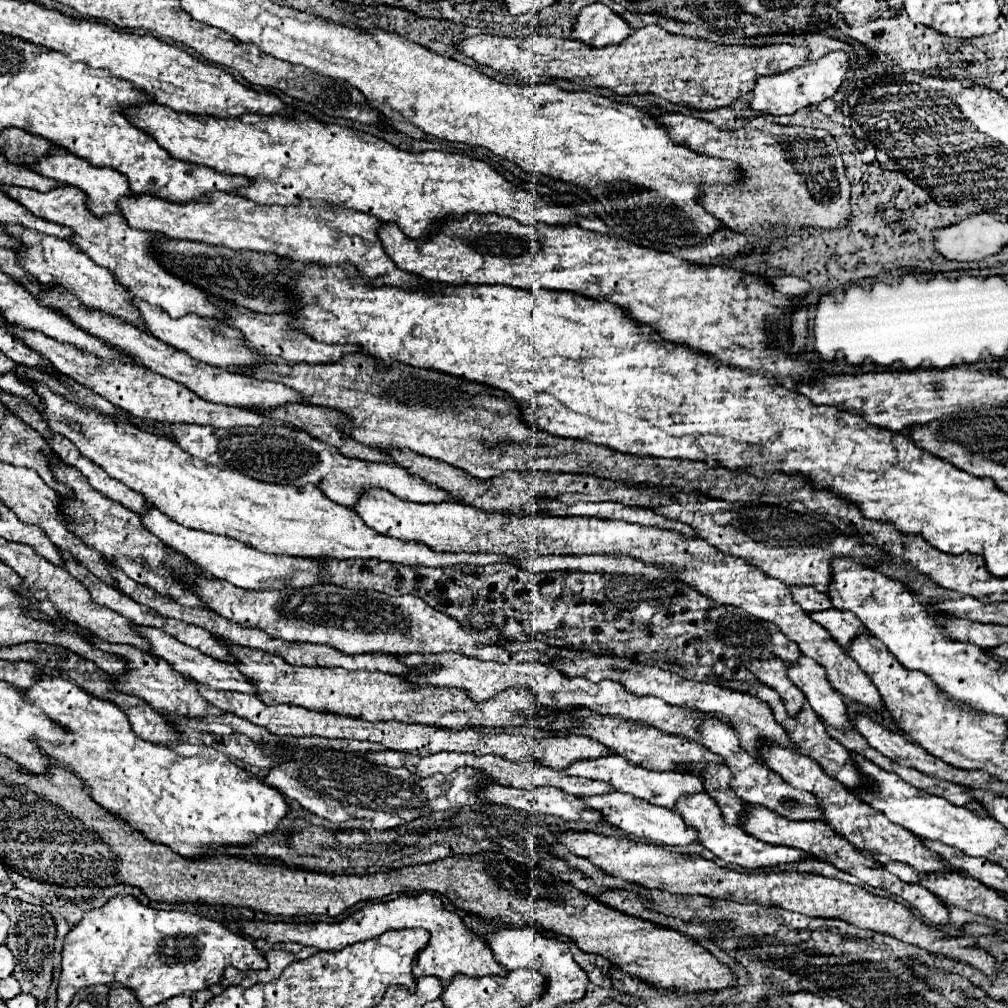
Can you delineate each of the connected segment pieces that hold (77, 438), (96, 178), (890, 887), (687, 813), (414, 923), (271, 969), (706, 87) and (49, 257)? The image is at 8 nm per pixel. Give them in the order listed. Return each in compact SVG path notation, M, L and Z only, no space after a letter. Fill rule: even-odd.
M36 384L36 392L44 398L46 410L42 416L50 424L50 428L66 438L70 438L76 448L90 458L94 464L102 466L112 478L120 480L128 488L146 496L154 508L166 512L174 522L204 530L212 534L230 536L236 540L244 540L252 548L268 554L288 554L288 556L304 556L304 558L376 558L402 566L450 566L450 564L494 564L506 562L516 568L528 570L532 574L552 572L552 570L568 570L568 572L602 572L602 574L630 574L630 576L646 576L658 580L672 580L674 574L662 564L646 564L640 558L624 556L624 554L584 554L584 556L536 556L530 560L518 560L504 554L470 554L470 552L436 552L422 542L404 542L394 540L390 536L378 534L368 528L358 512L352 508L340 506L318 488L306 484L306 488L268 484L244 476L234 470L218 470L202 464L202 460L194 460L188 452L182 452L178 444L172 444L168 438L148 434L130 424L116 422L110 416L102 416L96 410L82 410L62 396L52 394L46 386Z
M58 150L58 152L52 152L46 160L30 166L34 168L34 172L42 172L42 176L50 176L62 184L70 184L70 186L76 186L80 188L82 192L88 194L88 200L90 200L90 210L96 214L96 216L106 216L106 214L114 214L114 212L120 212L118 208L118 202L122 196L132 196L134 192L130 190L130 184L128 184L128 178L122 176L120 172L112 170L112 168L98 168L98 166L92 166L90 162L74 156L72 152L66 152L66 150Z
M886 872L884 884L880 884L880 886L884 886L890 894L904 898L910 906L914 906L932 924L940 924L940 926L948 926L950 924L948 906L938 896L934 896L930 890L926 890L924 886L906 884L906 882L902 882L900 878L896 878L896 876L888 874L888 872Z
M702 792L702 796L690 796L690 800L684 800L682 808L676 808L676 812L682 818L686 818L688 826L694 826L698 830L698 842L726 862L740 864L744 868L768 868L768 866L778 866L778 864L788 864L788 862L798 862L798 860L810 858L802 850L766 844L766 842L754 838L752 834L744 832L740 826L726 824L716 800L712 796L708 796L706 792Z
M422 892L416 896L398 896L388 902L376 902L366 904L362 910L354 912L342 922L326 924L286 924L286 922L254 922L254 920L242 920L242 934L250 938L264 938L272 944L276 942L298 942L304 946L316 946L320 950L342 950L348 944L362 942L376 938L384 934L386 930L400 930L400 928L424 928L430 932L430 942L422 950L422 956L418 964L412 968L414 976L438 976L440 980L450 982L454 976L464 974L470 978L482 978L482 976L506 976L508 970L496 962L490 946L478 938L466 924L450 910L444 908L442 900L434 894Z
M270 950L270 952L266 952L266 960L268 960L268 968L262 970L260 982L270 982L270 980L278 978L282 974L282 970L296 960L296 956L286 950Z
M650 24L646 28L640 28L632 32L622 44L612 46L588 46L582 40L566 40L558 36L520 36L520 38L502 38L502 36L474 36L460 42L462 54L474 58L478 64L486 64L494 68L496 72L514 78L516 83L522 85L534 85L538 77L549 80L553 78L568 78L574 84L584 86L604 86L614 90L616 94L646 94L652 92L656 96L666 98L672 104L684 104L688 108L698 110L714 110L720 106L732 104L742 94L750 92L756 86L758 76L768 76L774 72L786 72L790 68L802 66L808 60L810 48L808 46L796 46L796 44L766 44L766 46L722 46L712 44L704 38L692 38L692 36L678 36L670 34L658 24Z
M2 226L4 232L16 236L18 240L22 240L22 244L26 244L26 248L18 250L20 262L26 268L26 272L30 272L32 276L38 278L40 284L44 286L60 286L64 292L76 296L82 306L110 314L126 324L132 324L140 330L144 330L144 322L142 322L142 314L138 310L138 306L134 304L134 296L130 294L130 290L126 286L122 286L112 272L98 264L94 264L94 260L86 254L82 254L80 248L74 248L72 242L68 240L60 240L48 234L40 234L22 226Z

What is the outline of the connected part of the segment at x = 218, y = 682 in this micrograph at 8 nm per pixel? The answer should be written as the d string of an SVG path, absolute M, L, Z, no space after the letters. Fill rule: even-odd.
M134 626L140 634L144 634L150 644L152 644L152 654L170 662L170 666L184 674L184 676L190 676L194 680L198 680L200 684L206 684L214 690L234 690L234 692L242 692L242 694L258 694L258 688L256 688L256 682L254 680L246 680L246 676L242 672L238 672L236 664L230 664L230 662L222 662L222 660L216 660L212 656L206 656L202 654L200 650L192 648L192 646L184 646L182 642L178 642L176 638L172 638L170 634L158 630L158 628L142 628L142 626Z

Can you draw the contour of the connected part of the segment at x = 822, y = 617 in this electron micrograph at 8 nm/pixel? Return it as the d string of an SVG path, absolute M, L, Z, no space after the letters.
M830 608L824 612L812 612L810 616L818 624L822 624L844 650L848 650L852 640L856 640L856 636L860 632L864 632L864 626L860 624L860 620L852 612L842 612L842 610Z

